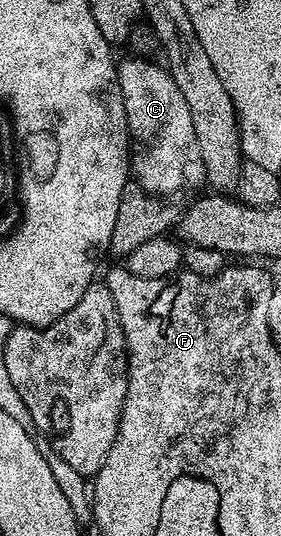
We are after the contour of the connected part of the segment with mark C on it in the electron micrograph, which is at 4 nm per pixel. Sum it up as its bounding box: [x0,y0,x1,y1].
[117,59,205,197]

